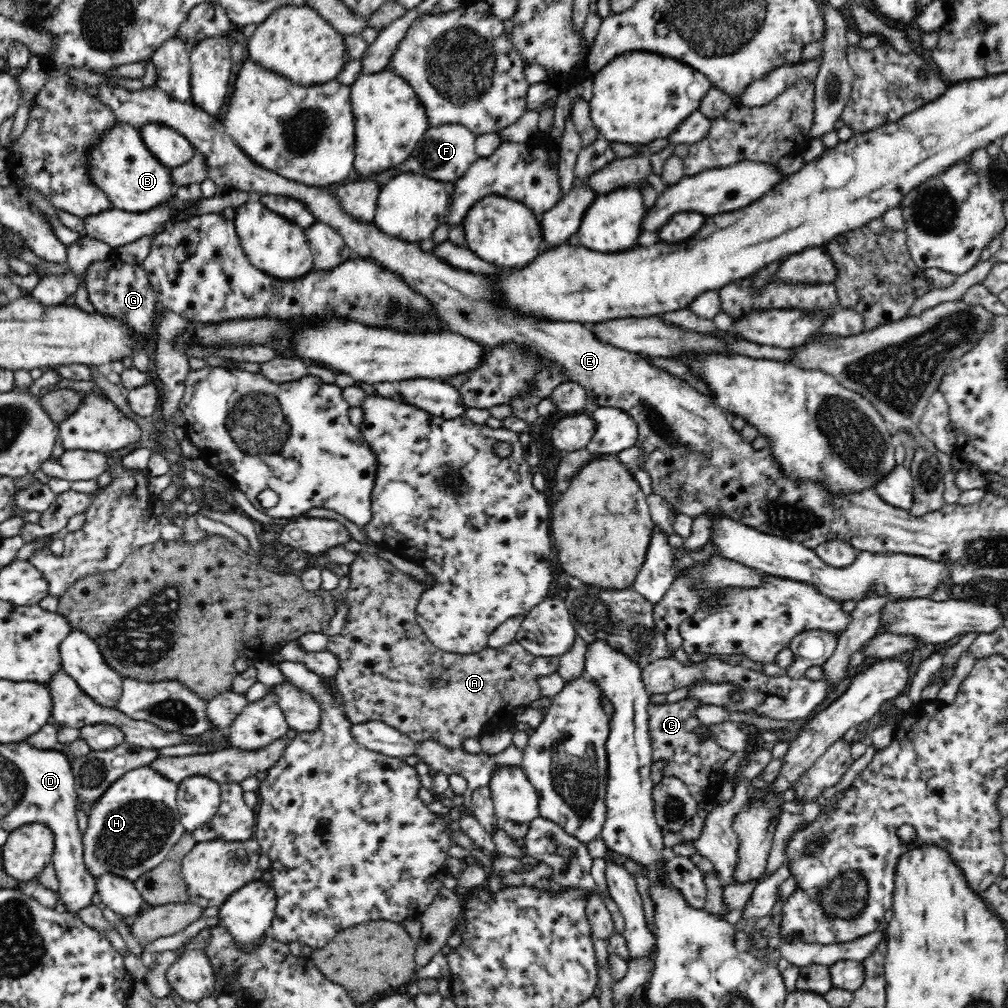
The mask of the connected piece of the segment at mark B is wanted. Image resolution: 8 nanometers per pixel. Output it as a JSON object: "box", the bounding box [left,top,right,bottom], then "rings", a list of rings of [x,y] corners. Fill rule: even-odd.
{"box":[88,123,175,213],"rings":[[[117,123],[106,130],[97,145],[88,150],[88,169],[91,180],[112,201],[114,209],[129,213],[152,210],[174,198],[175,183],[171,178],[171,168],[160,163],[142,141],[137,127]]]}

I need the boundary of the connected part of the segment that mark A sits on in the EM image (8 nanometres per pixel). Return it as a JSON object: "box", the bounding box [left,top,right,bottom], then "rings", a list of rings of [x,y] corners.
{"box":[326,552,559,748],"rings":[[[360,552],[356,555],[356,560],[349,567],[350,588],[348,588],[346,593],[349,613],[340,633],[328,637],[328,646],[326,646],[326,649],[340,660],[340,670],[334,676],[334,684],[336,684],[335,692],[339,694],[339,702],[350,724],[365,723],[368,721],[385,722],[388,726],[393,726],[396,730],[399,730],[402,734],[409,736],[416,742],[434,740],[446,748],[463,748],[462,744],[464,744],[466,738],[480,737],[485,731],[496,729],[514,715],[516,708],[520,706],[528,707],[533,700],[540,699],[541,688],[539,687],[539,678],[550,676],[550,674],[558,671],[559,661],[557,657],[535,656],[528,652],[517,640],[498,648],[484,647],[484,650],[480,650],[476,654],[451,654],[450,652],[439,650],[437,646],[433,645],[430,639],[426,638],[425,633],[422,632],[422,629],[417,624],[415,615],[416,607],[418,602],[420,602],[422,594],[430,586],[415,582],[410,575],[397,570],[388,560],[380,558],[377,554]]]}

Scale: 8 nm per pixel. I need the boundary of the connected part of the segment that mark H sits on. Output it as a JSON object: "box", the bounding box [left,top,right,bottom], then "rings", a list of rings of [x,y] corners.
{"box":[82,766,187,883],"rings":[[[147,766],[125,772],[122,778],[110,784],[105,794],[88,808],[90,809],[88,825],[85,833],[82,834],[84,863],[94,880],[97,881],[102,873],[112,873],[134,883],[139,876],[152,871],[169,855],[174,844],[180,840],[184,832],[187,832],[180,820],[177,792],[177,782],[168,780],[164,775]]]}

